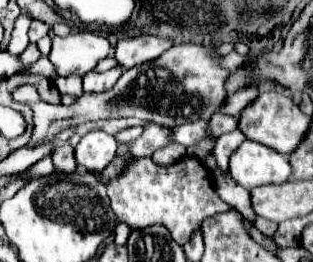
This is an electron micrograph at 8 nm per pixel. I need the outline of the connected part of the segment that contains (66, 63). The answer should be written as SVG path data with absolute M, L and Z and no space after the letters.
M72 32L64 38L52 38L52 50L48 60L56 68L56 76L78 74L84 76L96 68L96 64L108 56L110 42L94 32Z

